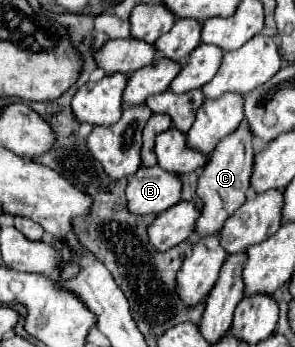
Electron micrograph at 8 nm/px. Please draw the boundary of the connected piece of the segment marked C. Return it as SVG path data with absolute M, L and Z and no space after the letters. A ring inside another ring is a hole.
M242 125L234 135L228 135L218 143L214 149L214 155L210 157L210 163L202 169L196 193L202 199L200 217L194 225L194 237L208 237L222 229L222 223L246 201L246 191L250 187L250 163L254 163L254 149L250 133L246 131L246 125Z

